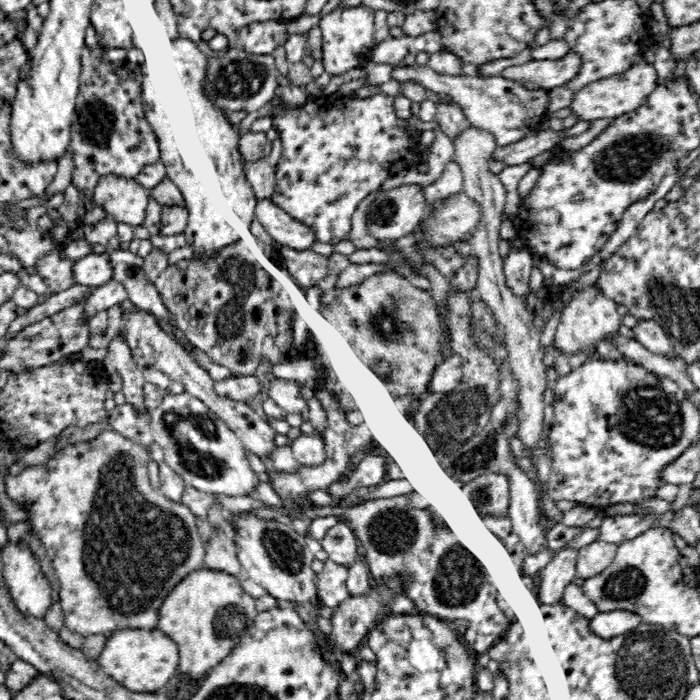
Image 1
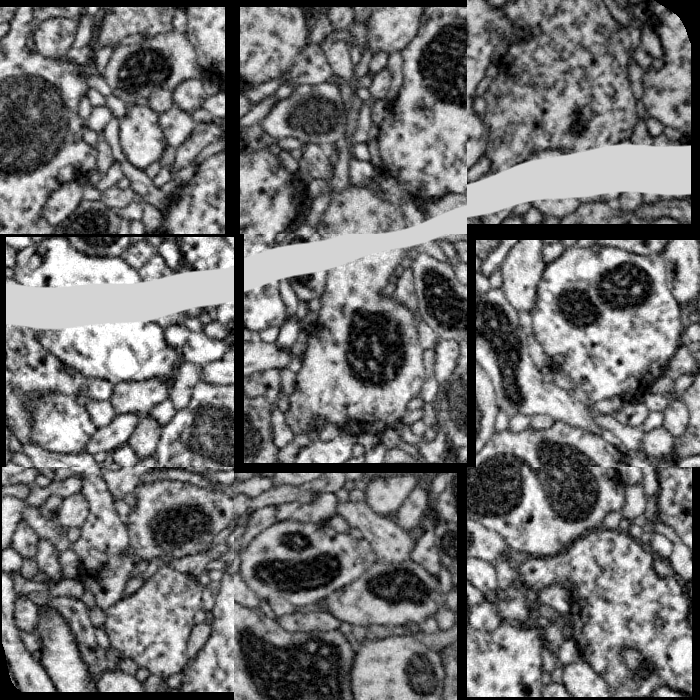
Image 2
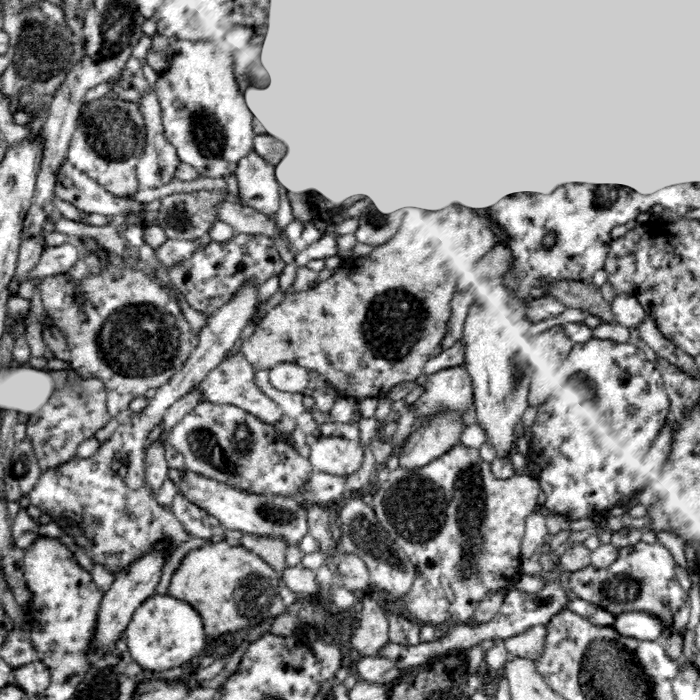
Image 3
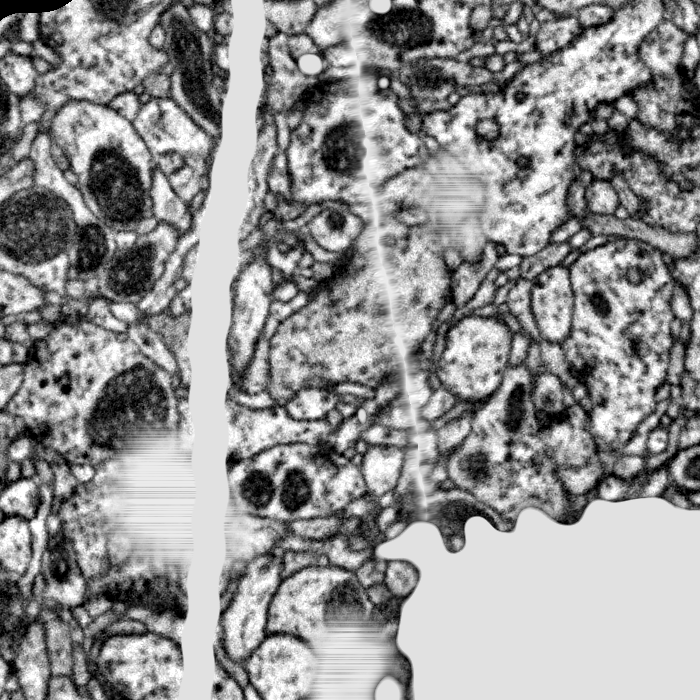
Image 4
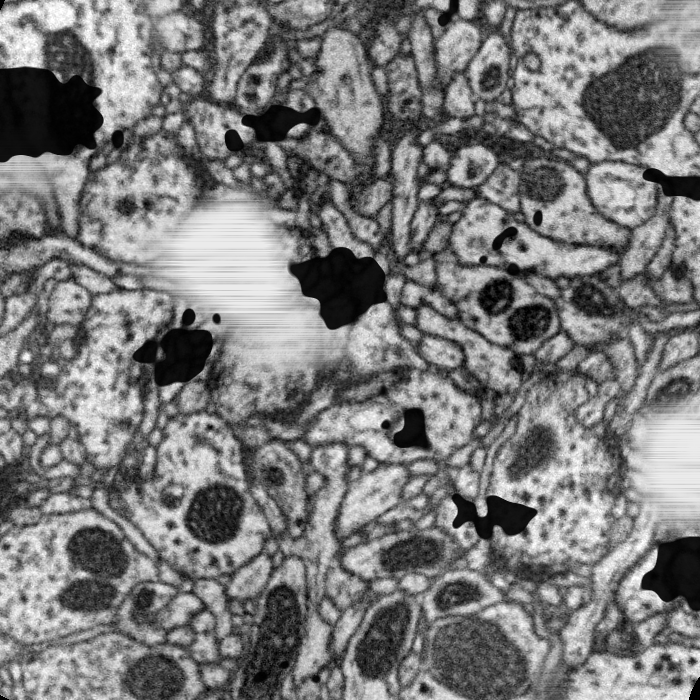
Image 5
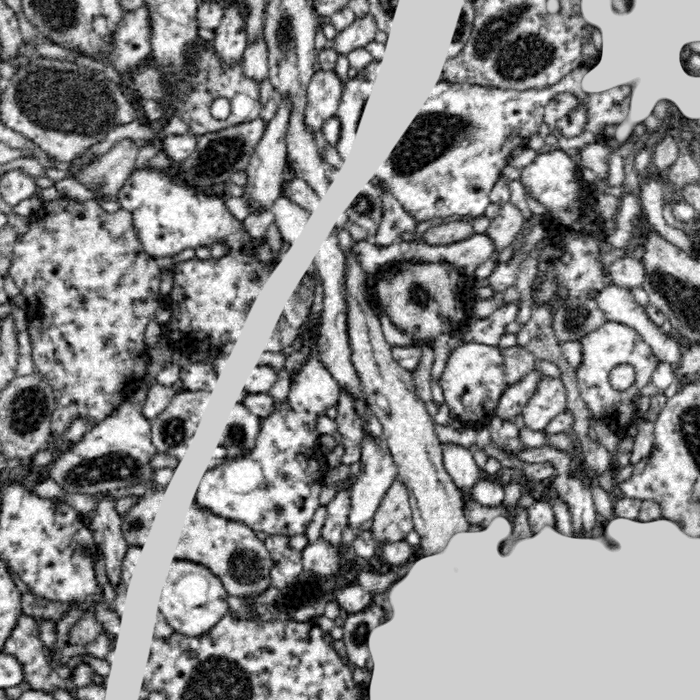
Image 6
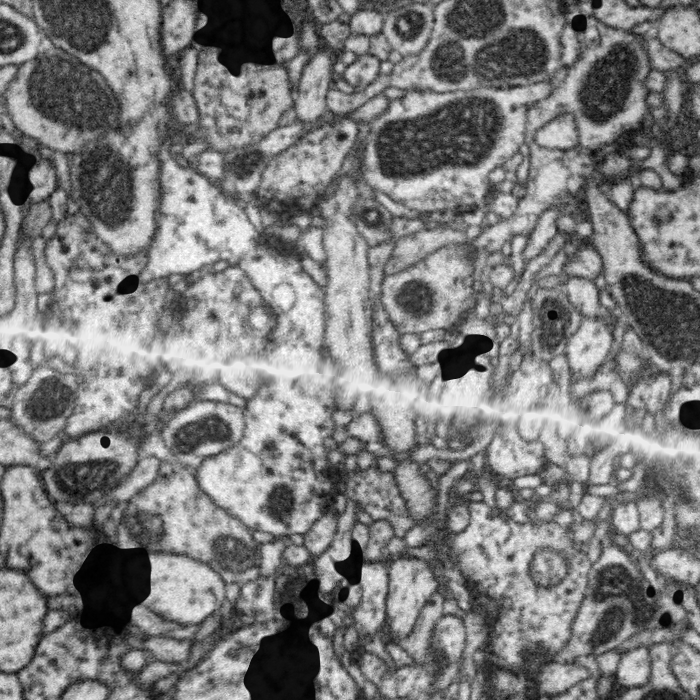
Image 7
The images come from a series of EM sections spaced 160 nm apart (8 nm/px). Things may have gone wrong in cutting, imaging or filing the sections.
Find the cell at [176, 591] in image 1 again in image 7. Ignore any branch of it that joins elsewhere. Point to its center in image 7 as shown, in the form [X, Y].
[174, 515]

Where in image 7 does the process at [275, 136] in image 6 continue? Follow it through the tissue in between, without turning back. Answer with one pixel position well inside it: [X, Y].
[310, 97]

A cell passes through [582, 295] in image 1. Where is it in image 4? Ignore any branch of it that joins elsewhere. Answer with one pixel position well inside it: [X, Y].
[552, 294]

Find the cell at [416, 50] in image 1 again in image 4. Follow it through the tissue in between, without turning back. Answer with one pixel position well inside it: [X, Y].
[291, 82]

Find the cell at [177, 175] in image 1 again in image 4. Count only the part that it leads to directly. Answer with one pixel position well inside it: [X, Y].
[114, 168]

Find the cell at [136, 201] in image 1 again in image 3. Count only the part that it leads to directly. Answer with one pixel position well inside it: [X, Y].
[109, 140]

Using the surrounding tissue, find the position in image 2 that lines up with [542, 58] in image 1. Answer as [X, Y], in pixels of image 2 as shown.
[310, 46]

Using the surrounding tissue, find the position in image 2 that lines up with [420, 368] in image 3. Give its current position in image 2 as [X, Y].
[422, 366]

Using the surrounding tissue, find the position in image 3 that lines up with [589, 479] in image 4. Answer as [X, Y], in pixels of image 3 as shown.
[513, 557]

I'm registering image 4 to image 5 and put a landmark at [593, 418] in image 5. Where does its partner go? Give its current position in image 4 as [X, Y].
[106, 475]

